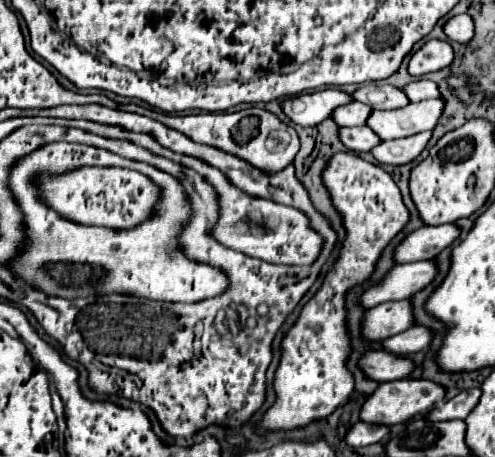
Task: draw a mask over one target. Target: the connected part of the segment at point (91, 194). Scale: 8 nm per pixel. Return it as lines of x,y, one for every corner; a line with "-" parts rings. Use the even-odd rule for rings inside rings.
76,168
76,172
64,172
64,176
42,174
38,184
44,202
78,224
128,230
150,218
160,202
160,188
148,176
130,168

